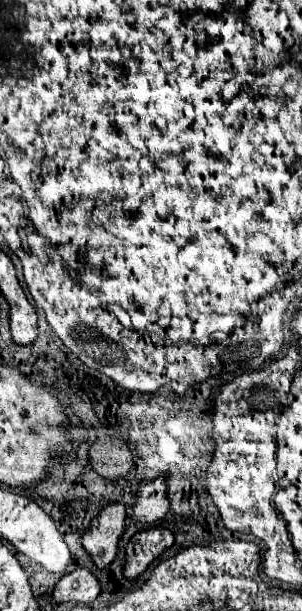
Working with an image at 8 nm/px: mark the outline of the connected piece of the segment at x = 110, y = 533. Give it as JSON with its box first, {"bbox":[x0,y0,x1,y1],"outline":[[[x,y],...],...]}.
{"bbox":[81,502,125,570],"outline":[[[115,502],[105,506],[83,532],[81,544],[85,552],[91,556],[97,570],[103,570],[113,562],[117,554],[117,542],[125,532],[125,518],[125,504]]]}

